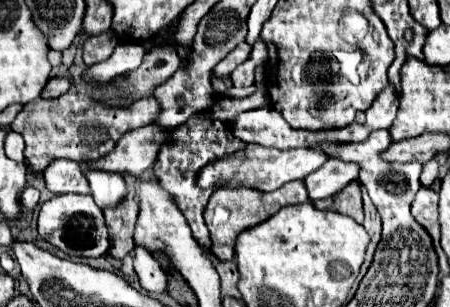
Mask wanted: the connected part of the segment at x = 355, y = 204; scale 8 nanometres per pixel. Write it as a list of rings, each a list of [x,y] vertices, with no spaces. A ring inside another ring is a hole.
[[[353,180],[347,188],[343,188],[343,192],[325,198],[325,200],[315,200],[313,206],[317,210],[331,210],[331,212],[339,212],[345,216],[351,216],[355,222],[363,222],[363,202],[361,202],[361,184],[357,180]]]

